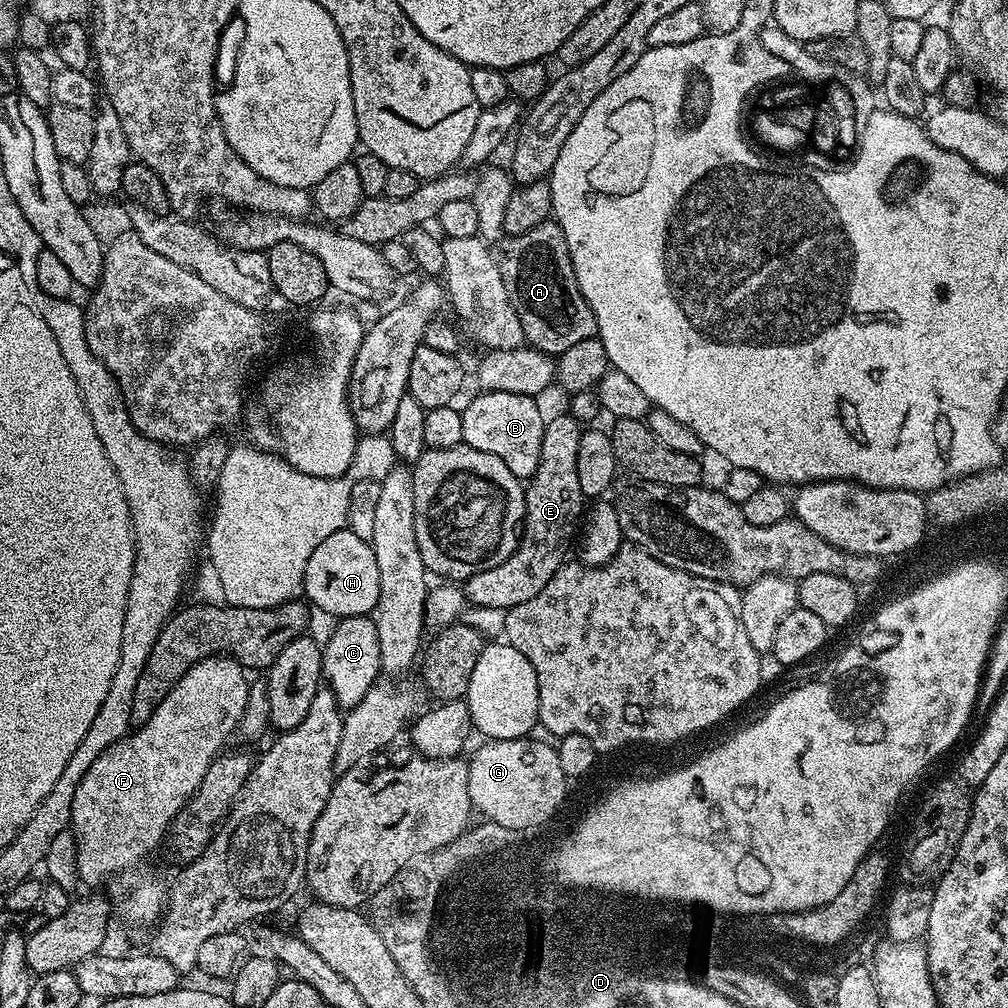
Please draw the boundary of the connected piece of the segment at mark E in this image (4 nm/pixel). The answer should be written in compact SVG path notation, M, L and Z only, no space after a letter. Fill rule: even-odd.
M569 414L547 421L542 434L542 454L538 458L538 470L527 481L524 493L524 527L520 544L502 562L490 570L482 570L463 581L467 603L487 608L513 608L538 594L546 582L565 563L564 551L572 531L577 531L576 519L581 519L586 508L586 497L578 480L578 452L582 424Z

